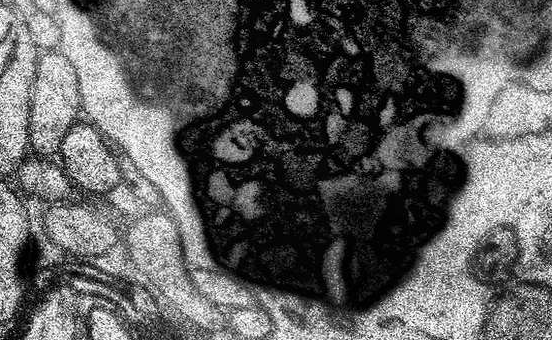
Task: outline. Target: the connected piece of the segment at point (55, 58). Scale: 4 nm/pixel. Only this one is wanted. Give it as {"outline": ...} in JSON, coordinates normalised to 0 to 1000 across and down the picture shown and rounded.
{"outline":[[[112,147],[80,150],[67,182],[67,218],[60,218],[53,335],[54,444],[78,465],[98,462],[111,429],[111,406],[118,406],[145,341],[143,244],[132,182],[125,182]]]}

